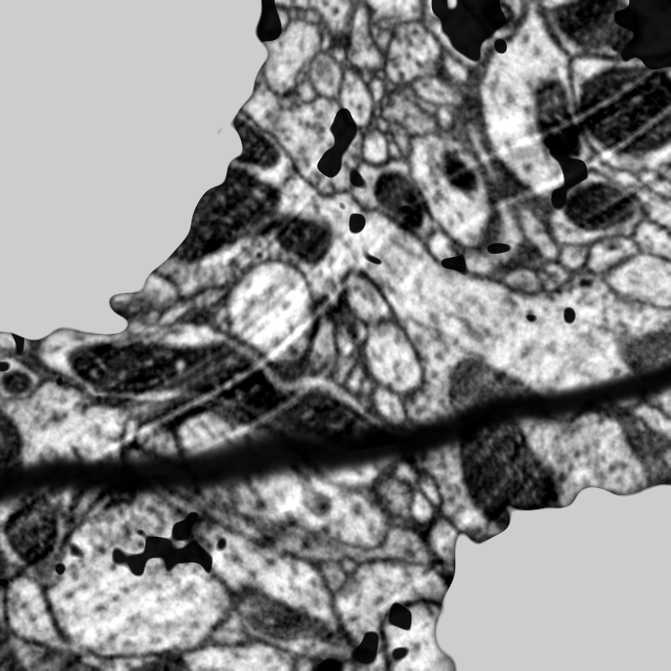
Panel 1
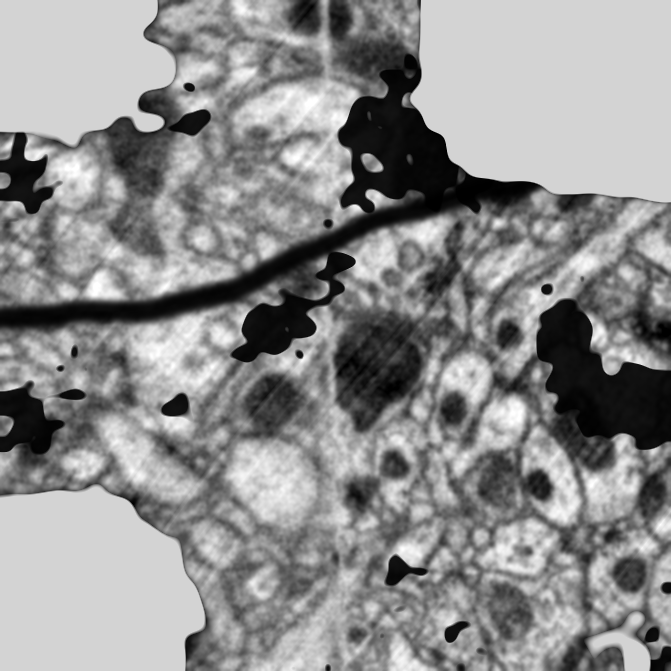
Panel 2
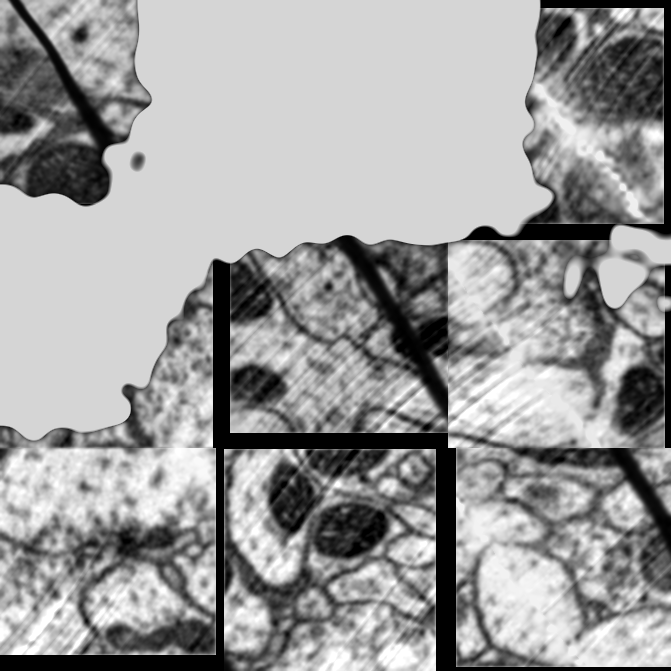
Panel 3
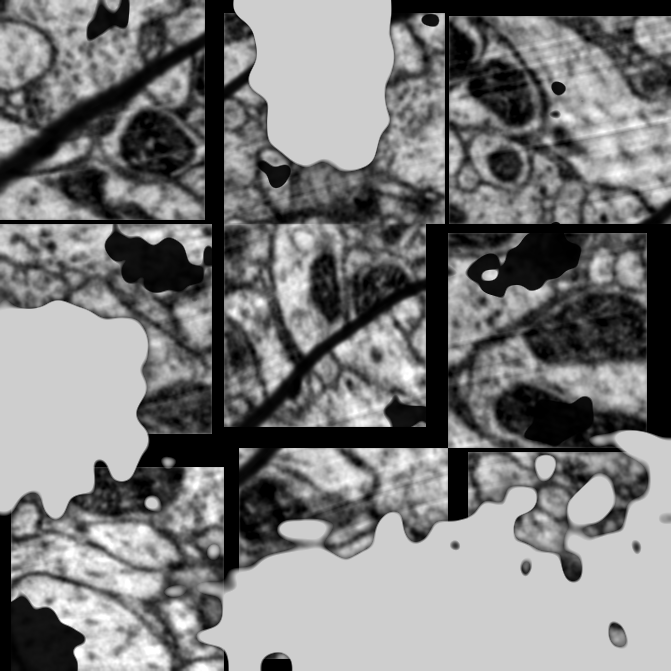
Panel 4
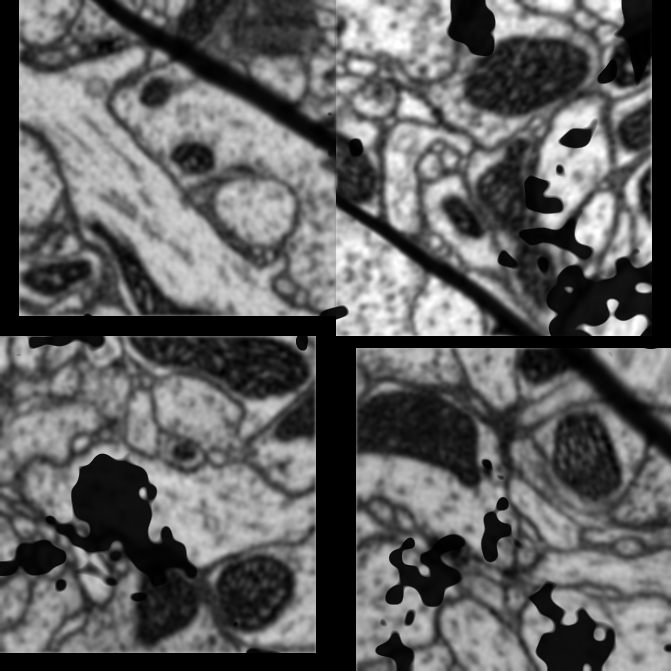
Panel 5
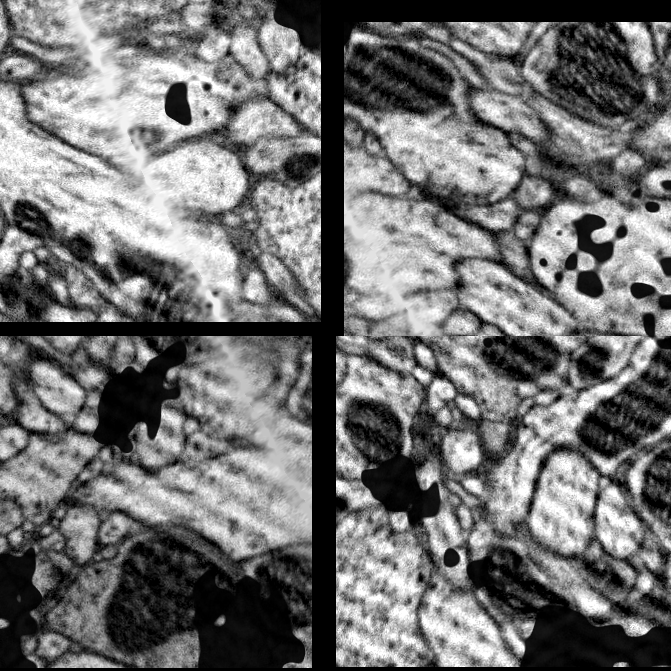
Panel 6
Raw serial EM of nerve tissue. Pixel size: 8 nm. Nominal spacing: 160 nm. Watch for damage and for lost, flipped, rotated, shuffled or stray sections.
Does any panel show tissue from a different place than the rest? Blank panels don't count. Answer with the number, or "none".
2

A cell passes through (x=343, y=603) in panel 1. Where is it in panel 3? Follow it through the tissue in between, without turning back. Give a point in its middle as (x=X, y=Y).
(x=210, y=580)

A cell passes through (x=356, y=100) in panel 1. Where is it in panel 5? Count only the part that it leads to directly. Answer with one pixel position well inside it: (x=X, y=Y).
(x=405, y=144)

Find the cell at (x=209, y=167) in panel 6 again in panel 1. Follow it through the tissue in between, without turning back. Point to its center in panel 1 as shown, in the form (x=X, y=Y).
(x=278, y=307)

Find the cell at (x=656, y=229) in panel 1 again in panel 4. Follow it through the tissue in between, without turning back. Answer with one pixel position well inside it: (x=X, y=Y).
(x=405, y=308)

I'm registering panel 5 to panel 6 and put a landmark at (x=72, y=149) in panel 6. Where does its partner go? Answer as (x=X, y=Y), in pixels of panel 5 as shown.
(x=132, y=146)

